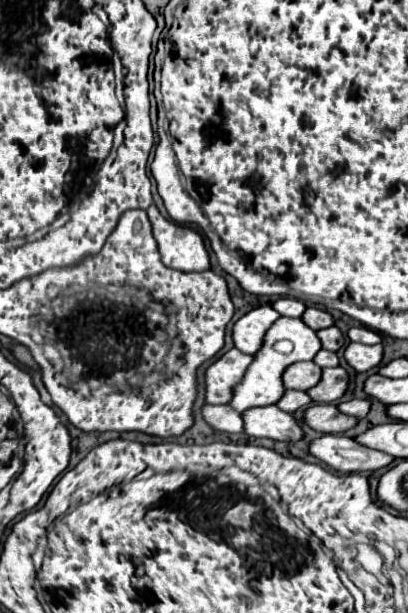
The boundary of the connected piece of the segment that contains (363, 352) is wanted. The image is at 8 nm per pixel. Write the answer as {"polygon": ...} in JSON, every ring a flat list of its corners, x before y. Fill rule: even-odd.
{"polygon":[[351,342,345,348,345,360,357,372,367,372,367,370,379,366,381,358,383,358,383,346,381,344,367,346,367,344,355,344,355,342]]}

